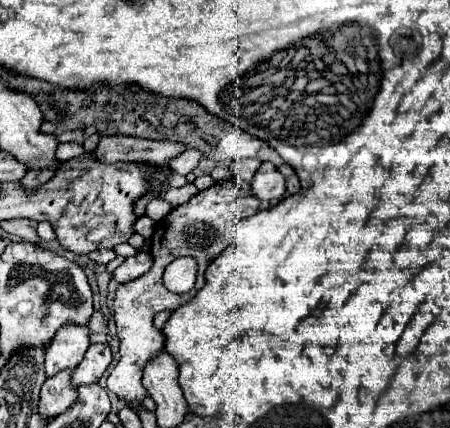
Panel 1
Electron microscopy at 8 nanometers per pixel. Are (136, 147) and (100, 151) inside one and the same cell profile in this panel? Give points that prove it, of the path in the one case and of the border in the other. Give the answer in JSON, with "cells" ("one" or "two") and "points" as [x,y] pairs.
{"cells":"one","points":[[119,141]]}

